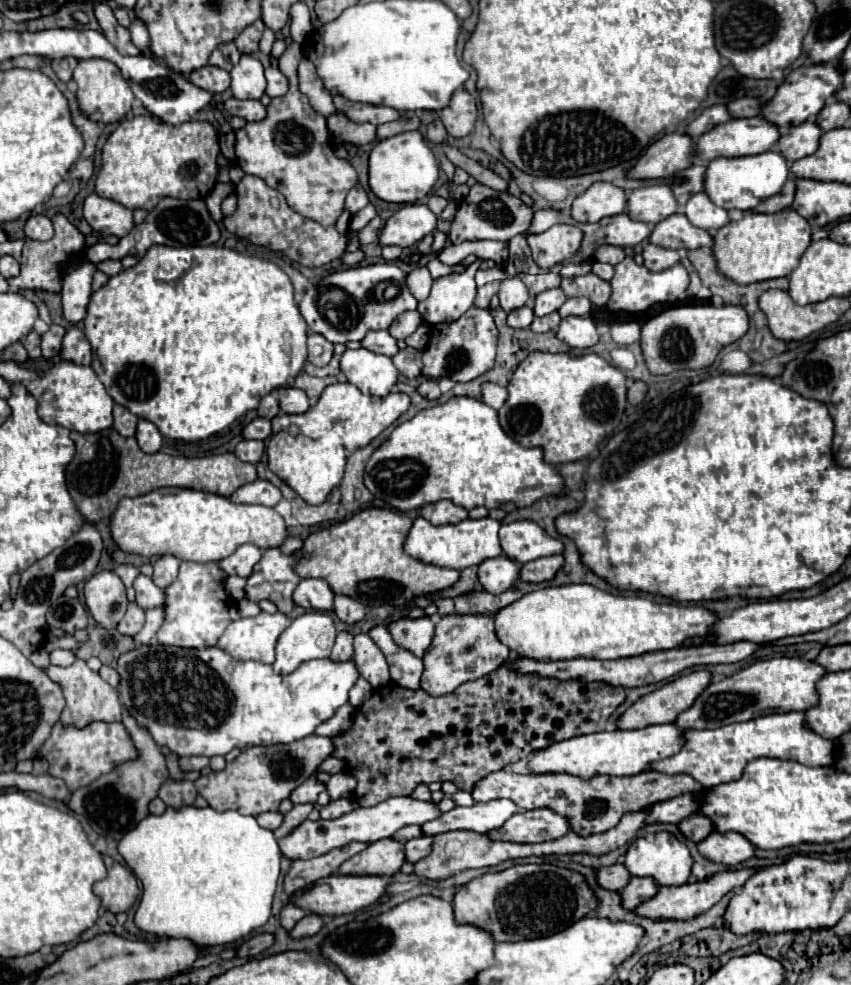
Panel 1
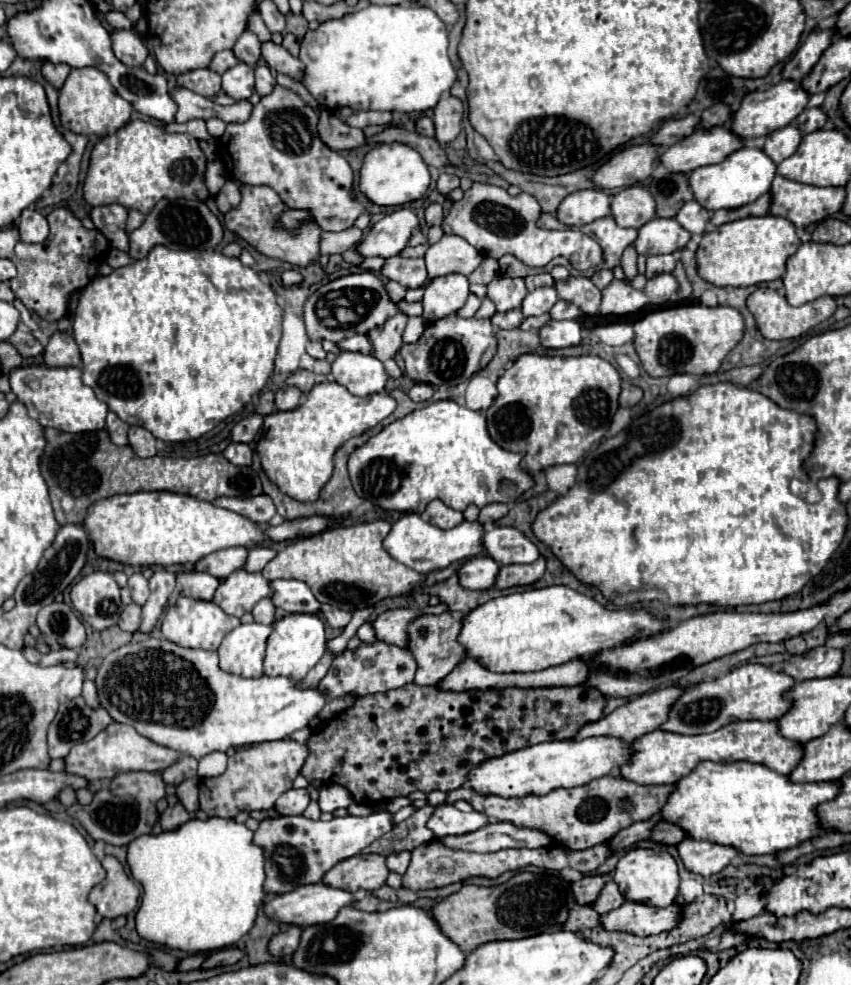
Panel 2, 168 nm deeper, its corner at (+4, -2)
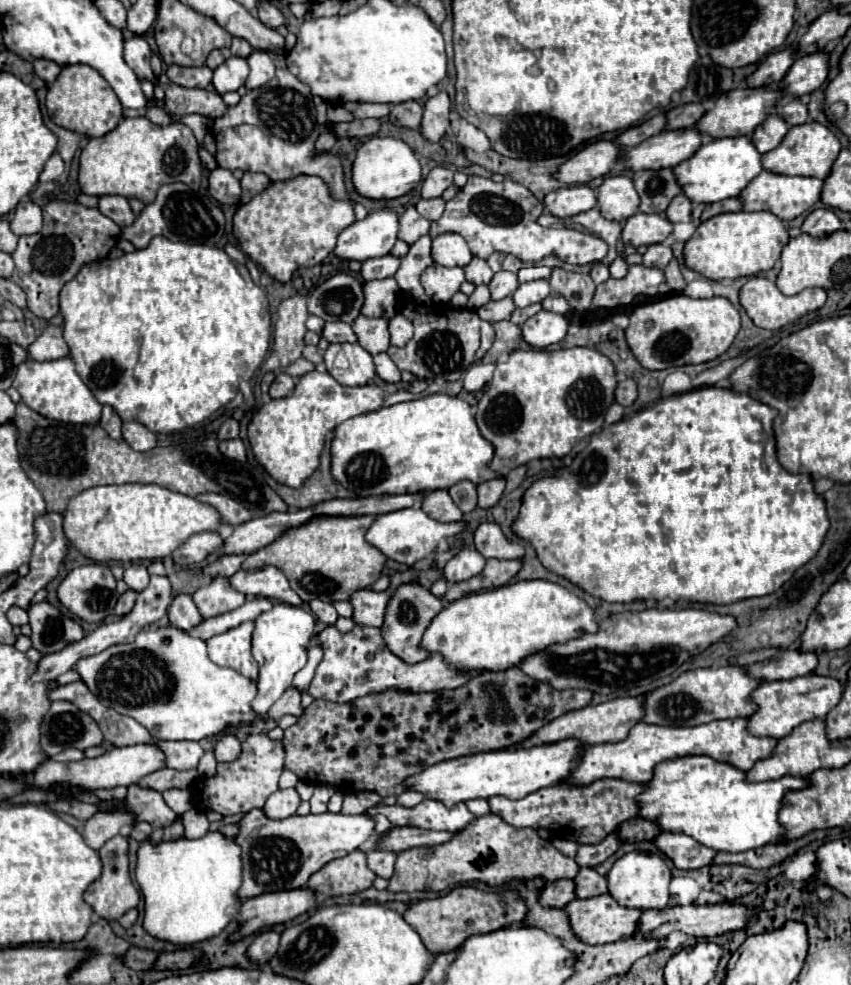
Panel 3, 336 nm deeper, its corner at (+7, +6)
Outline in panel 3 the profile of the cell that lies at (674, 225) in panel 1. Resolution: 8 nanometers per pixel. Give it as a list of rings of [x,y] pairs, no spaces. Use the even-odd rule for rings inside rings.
[[[635,213],[623,225],[621,239],[625,245],[641,247],[641,245],[655,245],[663,243],[673,231],[673,223],[667,221],[665,215],[647,215]]]

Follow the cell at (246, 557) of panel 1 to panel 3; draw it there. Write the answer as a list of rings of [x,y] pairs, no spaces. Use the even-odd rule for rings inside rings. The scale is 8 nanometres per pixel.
[[[197,533],[185,541],[185,545],[179,545],[173,553],[171,559],[179,565],[191,565],[191,563],[201,563],[205,561],[211,553],[217,553],[221,549],[223,539],[217,533]]]

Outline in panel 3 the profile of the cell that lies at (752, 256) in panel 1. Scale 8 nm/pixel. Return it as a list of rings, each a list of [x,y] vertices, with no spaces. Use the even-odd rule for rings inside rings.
[[[759,211],[759,213],[723,213],[703,221],[693,237],[685,243],[685,267],[697,271],[705,279],[723,281],[723,279],[737,279],[757,275],[767,271],[775,265],[781,255],[781,249],[787,245],[789,233],[783,227],[781,219],[773,213]]]

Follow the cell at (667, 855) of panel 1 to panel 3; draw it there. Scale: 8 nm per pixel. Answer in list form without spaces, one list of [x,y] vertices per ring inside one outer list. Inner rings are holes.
[[[631,851],[615,861],[611,871],[607,873],[609,895],[627,909],[665,909],[669,905],[669,881],[671,873],[667,863],[659,855],[645,855],[639,851]]]

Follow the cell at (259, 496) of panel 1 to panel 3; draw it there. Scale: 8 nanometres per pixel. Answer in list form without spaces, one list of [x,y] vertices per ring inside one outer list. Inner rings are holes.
[[[219,493],[197,495],[197,501],[215,507],[217,513],[221,513],[221,523],[227,523],[227,525],[239,525],[239,523],[245,523],[245,521],[249,521],[253,517],[249,513],[249,509],[245,509],[241,503],[233,501],[231,497],[219,495]]]

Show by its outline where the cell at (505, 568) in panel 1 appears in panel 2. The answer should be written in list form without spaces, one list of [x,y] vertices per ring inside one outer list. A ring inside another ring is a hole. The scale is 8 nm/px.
[[[478,555],[478,557],[468,559],[462,565],[462,569],[458,571],[458,577],[460,577],[462,587],[472,589],[472,591],[484,591],[494,585],[498,571],[500,571],[500,565],[492,557]]]

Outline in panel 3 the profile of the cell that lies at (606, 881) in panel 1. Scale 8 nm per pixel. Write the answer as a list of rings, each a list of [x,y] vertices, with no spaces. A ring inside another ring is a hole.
[[[559,879],[559,881],[553,881],[549,885],[545,885],[545,889],[541,891],[539,895],[539,901],[541,905],[549,907],[565,907],[571,899],[575,899],[575,883],[571,879]]]

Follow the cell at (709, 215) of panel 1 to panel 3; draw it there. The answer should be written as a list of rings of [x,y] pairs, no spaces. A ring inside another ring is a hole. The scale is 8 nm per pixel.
[[[679,193],[669,203],[669,207],[665,211],[665,217],[671,223],[689,223],[691,221],[691,201],[683,193]]]

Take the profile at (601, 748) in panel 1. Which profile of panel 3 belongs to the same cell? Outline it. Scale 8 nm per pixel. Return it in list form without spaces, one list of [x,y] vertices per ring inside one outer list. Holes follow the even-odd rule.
[[[569,739],[555,745],[541,745],[531,749],[515,749],[515,751],[499,749],[489,753],[475,753],[431,765],[429,769],[423,769],[421,773],[409,777],[409,781],[405,781],[405,787],[409,791],[425,795],[427,799],[441,801],[443,805],[449,805],[449,809],[469,799],[489,799],[495,795],[503,795],[507,799],[523,799],[525,795],[537,789],[551,787],[563,781],[577,763],[581,747],[583,745],[577,739]]]

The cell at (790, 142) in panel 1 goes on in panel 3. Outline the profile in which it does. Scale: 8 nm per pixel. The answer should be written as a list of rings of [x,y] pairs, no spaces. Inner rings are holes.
[[[769,115],[755,131],[753,131],[753,145],[757,145],[757,151],[759,153],[765,153],[765,151],[771,151],[775,149],[783,137],[787,135],[789,131],[789,125],[779,117],[779,115]]]

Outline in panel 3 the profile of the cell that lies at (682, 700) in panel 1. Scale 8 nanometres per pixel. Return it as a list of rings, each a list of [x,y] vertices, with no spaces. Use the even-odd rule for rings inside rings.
[[[619,697],[619,699],[611,699],[607,703],[587,705],[585,709],[565,713],[565,715],[549,721],[549,725],[545,725],[545,729],[539,729],[537,733],[533,733],[533,737],[529,737],[529,741],[521,741],[521,745],[545,745],[545,741],[565,741],[569,737],[577,737],[583,745],[617,743],[627,737],[629,729],[635,723],[639,723],[641,717],[643,717],[643,707],[641,707],[639,697]]]

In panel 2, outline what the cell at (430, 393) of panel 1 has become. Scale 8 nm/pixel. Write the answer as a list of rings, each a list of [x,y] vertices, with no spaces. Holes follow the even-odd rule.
[[[416,383],[410,391],[408,391],[410,399],[416,401],[416,403],[424,403],[428,401],[432,395],[434,395],[434,387],[432,385],[426,385],[426,383]]]

